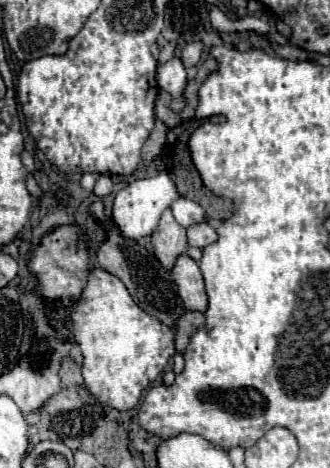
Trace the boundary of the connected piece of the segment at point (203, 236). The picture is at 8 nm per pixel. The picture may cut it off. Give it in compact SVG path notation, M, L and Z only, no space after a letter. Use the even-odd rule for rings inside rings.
M202 221L198 225L188 227L188 243L190 245L202 249L204 245L210 245L212 241L216 241L216 231L210 227L210 223Z

